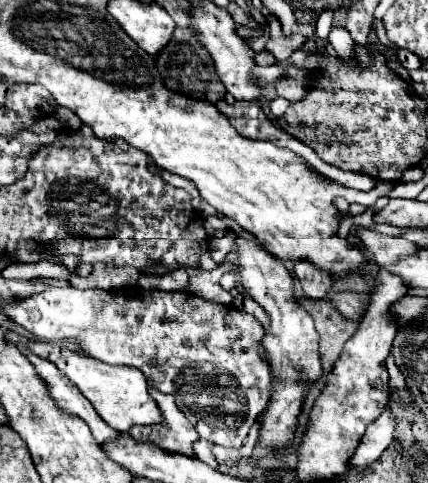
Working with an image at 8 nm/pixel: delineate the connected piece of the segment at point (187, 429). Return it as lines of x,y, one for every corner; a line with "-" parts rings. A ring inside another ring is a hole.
150,381
150,397
158,403
158,409
162,411
162,423
154,423
154,427
132,427
130,433
136,441
148,441
156,443
158,447
172,451
172,453
182,453
182,455
194,455
192,443
198,439
198,433
194,425
178,411
174,397
160,393

